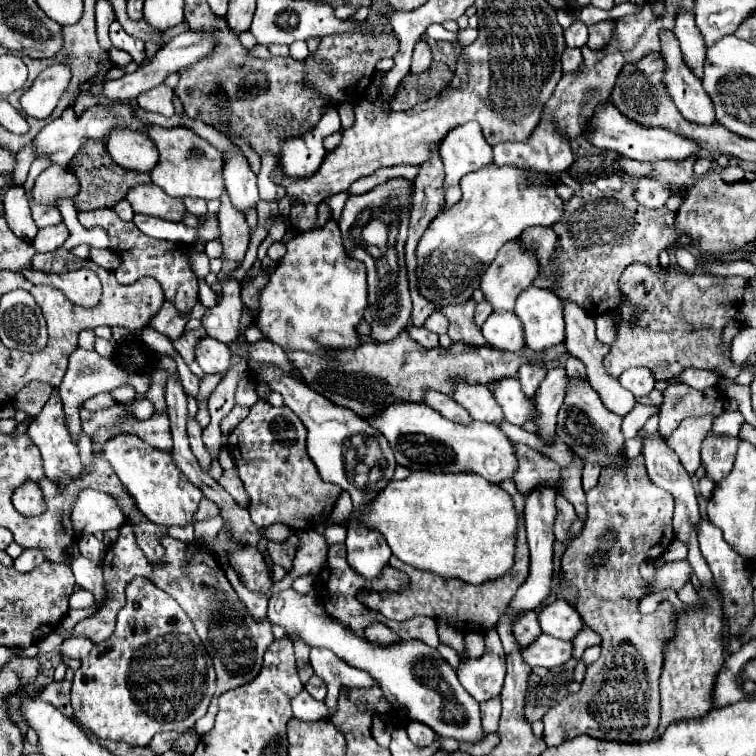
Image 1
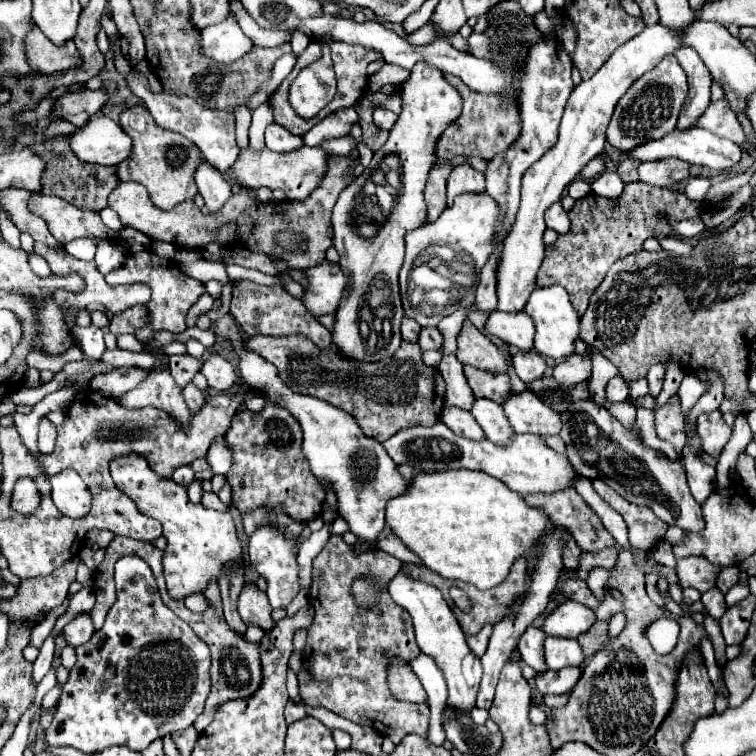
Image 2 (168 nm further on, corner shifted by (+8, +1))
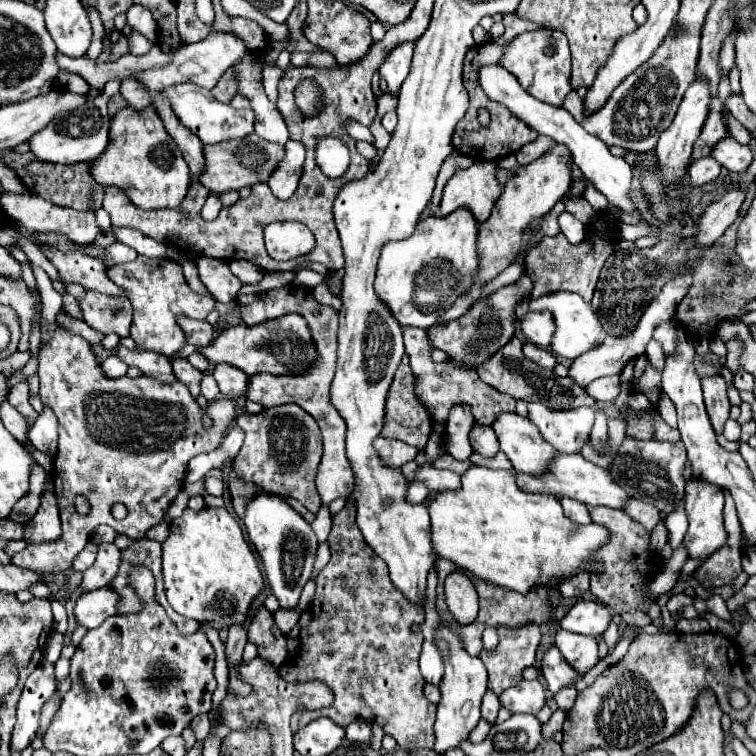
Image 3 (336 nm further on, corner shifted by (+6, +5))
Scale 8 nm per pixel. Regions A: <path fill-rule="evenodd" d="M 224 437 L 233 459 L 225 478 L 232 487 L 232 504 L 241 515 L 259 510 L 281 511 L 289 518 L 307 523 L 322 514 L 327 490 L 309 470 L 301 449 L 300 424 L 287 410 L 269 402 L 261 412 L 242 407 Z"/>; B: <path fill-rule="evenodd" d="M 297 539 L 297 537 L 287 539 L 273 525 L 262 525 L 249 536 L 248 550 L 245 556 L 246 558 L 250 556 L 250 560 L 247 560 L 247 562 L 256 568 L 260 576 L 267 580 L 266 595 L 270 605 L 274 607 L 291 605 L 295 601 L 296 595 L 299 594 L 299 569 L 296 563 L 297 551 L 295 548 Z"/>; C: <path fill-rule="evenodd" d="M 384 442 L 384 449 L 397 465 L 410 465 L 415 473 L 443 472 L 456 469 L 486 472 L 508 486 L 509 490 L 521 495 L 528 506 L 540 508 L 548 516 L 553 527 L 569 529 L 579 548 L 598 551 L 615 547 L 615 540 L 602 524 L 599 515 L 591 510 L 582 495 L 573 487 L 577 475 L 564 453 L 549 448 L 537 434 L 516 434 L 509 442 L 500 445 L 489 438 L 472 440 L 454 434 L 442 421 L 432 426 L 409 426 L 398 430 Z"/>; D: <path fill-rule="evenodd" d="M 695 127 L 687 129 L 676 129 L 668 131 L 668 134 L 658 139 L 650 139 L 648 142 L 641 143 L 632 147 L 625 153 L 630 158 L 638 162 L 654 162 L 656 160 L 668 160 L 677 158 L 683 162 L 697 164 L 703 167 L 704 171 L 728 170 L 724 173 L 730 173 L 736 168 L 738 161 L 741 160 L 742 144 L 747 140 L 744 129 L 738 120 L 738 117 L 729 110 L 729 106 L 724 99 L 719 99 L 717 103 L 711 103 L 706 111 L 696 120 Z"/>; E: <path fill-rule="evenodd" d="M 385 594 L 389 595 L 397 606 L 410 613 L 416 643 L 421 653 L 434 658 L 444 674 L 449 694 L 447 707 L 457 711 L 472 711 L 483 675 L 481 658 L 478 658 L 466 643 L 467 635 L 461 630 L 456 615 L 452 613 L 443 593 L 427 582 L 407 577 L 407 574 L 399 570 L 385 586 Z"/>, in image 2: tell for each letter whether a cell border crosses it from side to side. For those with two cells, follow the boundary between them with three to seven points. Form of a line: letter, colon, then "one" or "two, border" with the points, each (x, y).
A: one
B: one
C: two, border (572, 487), (566, 486), (555, 491), (521, 495)
D: two, border (695, 127), (698, 126), (712, 131), (721, 137), (726, 137), (739, 146)
E: one

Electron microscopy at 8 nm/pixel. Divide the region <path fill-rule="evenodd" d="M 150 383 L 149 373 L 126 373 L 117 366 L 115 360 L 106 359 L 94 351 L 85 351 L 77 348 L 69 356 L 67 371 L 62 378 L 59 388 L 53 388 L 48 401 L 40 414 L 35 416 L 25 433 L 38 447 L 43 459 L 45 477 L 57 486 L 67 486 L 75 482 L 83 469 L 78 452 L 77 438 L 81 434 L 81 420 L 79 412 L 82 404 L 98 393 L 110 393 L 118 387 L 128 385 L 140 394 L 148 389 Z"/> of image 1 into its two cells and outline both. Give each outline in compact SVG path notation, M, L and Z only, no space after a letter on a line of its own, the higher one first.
M77 348L69 356L67 371L62 378L59 386L59 395L64 404L65 416L67 416L67 429L74 442L77 442L81 434L81 420L79 412L82 404L89 398L98 395L98 393L110 393L118 387L128 385L140 394L148 389L150 383L149 373L126 373L117 366L115 360L106 359L94 351L85 351Z
M53 388L44 408L39 415L35 416L25 433L40 449L46 478L56 483L57 486L67 486L70 482L78 480L83 469L82 461L78 452L79 447L77 447L67 429L67 416L65 416L65 408L59 395L59 388Z

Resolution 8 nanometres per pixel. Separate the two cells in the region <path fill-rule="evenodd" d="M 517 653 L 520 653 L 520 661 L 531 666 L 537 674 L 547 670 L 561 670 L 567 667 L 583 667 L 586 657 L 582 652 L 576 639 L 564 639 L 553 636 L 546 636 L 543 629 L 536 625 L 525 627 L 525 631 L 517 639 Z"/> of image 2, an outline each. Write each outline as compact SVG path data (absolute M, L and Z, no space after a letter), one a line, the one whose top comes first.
M536 625L525 627L525 631L517 639L516 652L520 653L520 661L523 664L531 666L537 674L547 672L544 662L543 643L546 638L543 629L537 628Z
M547 636L543 643L543 655L547 670L567 667L583 667L586 657L576 639Z

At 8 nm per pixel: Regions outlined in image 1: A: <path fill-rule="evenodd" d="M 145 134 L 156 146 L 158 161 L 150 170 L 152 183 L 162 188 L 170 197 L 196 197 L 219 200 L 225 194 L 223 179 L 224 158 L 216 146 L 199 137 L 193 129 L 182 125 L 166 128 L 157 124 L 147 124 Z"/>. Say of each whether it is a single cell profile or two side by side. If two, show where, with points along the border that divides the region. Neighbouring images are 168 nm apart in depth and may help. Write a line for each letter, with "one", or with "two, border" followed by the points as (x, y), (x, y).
A: one

